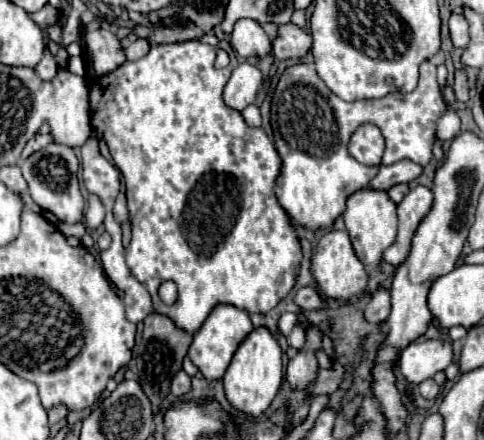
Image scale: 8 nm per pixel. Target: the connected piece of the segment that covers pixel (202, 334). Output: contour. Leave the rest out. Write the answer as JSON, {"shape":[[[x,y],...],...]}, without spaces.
{"shape":[[[217,305],[211,315],[207,317],[207,321],[201,325],[201,329],[193,335],[191,347],[189,347],[189,359],[199,367],[199,371],[203,373],[203,377],[207,381],[217,381],[225,375],[235,351],[239,349],[239,345],[247,339],[247,335],[255,329],[255,325],[251,323],[249,315],[233,305]]]}

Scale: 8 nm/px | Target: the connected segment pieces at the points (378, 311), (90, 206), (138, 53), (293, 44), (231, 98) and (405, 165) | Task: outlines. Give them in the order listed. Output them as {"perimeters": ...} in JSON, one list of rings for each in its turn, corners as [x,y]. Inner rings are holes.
{"perimeters":[[[[379,287],[373,293],[369,305],[365,307],[365,319],[369,323],[379,325],[379,323],[383,323],[389,317],[389,313],[391,313],[391,295],[389,295],[389,289]]],[[[89,195],[87,201],[87,215],[85,215],[85,225],[89,229],[97,229],[105,219],[105,207],[97,195]]],[[[138,39],[125,48],[127,61],[134,61],[145,56],[150,49],[150,43],[146,39]]],[[[293,23],[279,25],[279,35],[273,41],[273,55],[283,59],[301,59],[311,49],[311,35]]],[[[249,63],[237,65],[223,91],[225,105],[235,111],[243,111],[247,105],[255,101],[261,81],[263,81],[261,73],[255,65],[249,65]]],[[[397,161],[393,165],[387,165],[387,167],[381,167],[381,171],[377,173],[377,177],[369,183],[369,187],[373,189],[389,189],[397,183],[409,183],[413,179],[417,179],[421,175],[421,165],[413,163],[413,161]]]]}

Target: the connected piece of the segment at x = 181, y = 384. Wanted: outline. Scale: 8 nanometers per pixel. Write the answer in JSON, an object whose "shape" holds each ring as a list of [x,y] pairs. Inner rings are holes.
{"shape":[[[179,371],[179,375],[171,381],[171,393],[173,393],[175,397],[183,397],[183,395],[187,395],[191,389],[193,389],[193,387],[191,387],[191,377],[189,377],[185,371]]]}

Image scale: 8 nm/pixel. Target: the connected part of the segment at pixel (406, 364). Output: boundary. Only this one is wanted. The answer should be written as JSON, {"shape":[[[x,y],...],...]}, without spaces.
{"shape":[[[431,339],[411,343],[399,357],[399,371],[409,383],[423,383],[439,371],[445,371],[453,361],[451,343],[443,339]]]}

